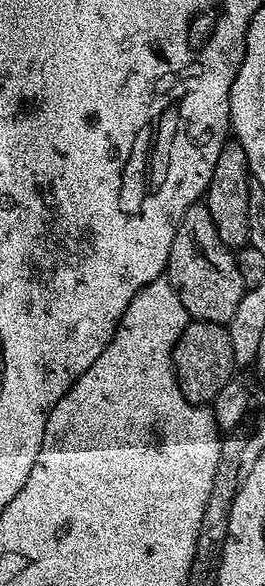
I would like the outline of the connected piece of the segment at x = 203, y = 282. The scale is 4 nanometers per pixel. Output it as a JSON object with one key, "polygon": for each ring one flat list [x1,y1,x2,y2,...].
{"polygon":[[195,204,180,220,176,240,166,265,165,277,180,296,187,315,200,322,229,324,247,288,240,280,240,268,233,249,227,247,216,230,212,215,204,204]]}

